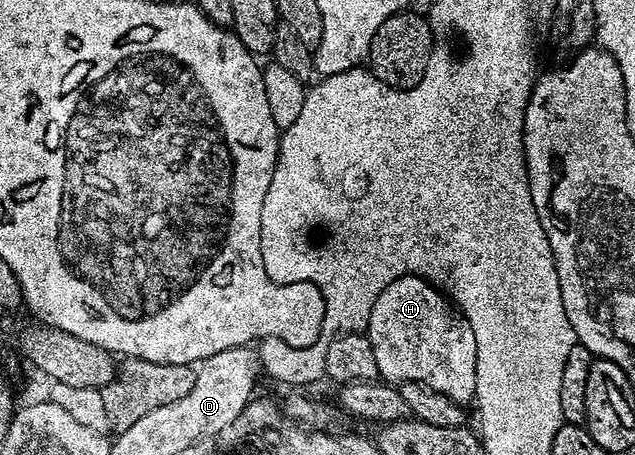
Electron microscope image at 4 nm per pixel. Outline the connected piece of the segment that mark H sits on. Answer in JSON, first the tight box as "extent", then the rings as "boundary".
{"extent":[365,275,477,405],"boundary":[[[419,275],[399,277],[381,289],[377,301],[373,301],[365,334],[371,342],[380,380],[391,385],[417,383],[455,405],[470,404],[474,400],[477,385],[477,341],[473,341],[473,331],[463,316],[453,310],[452,304]]]}

